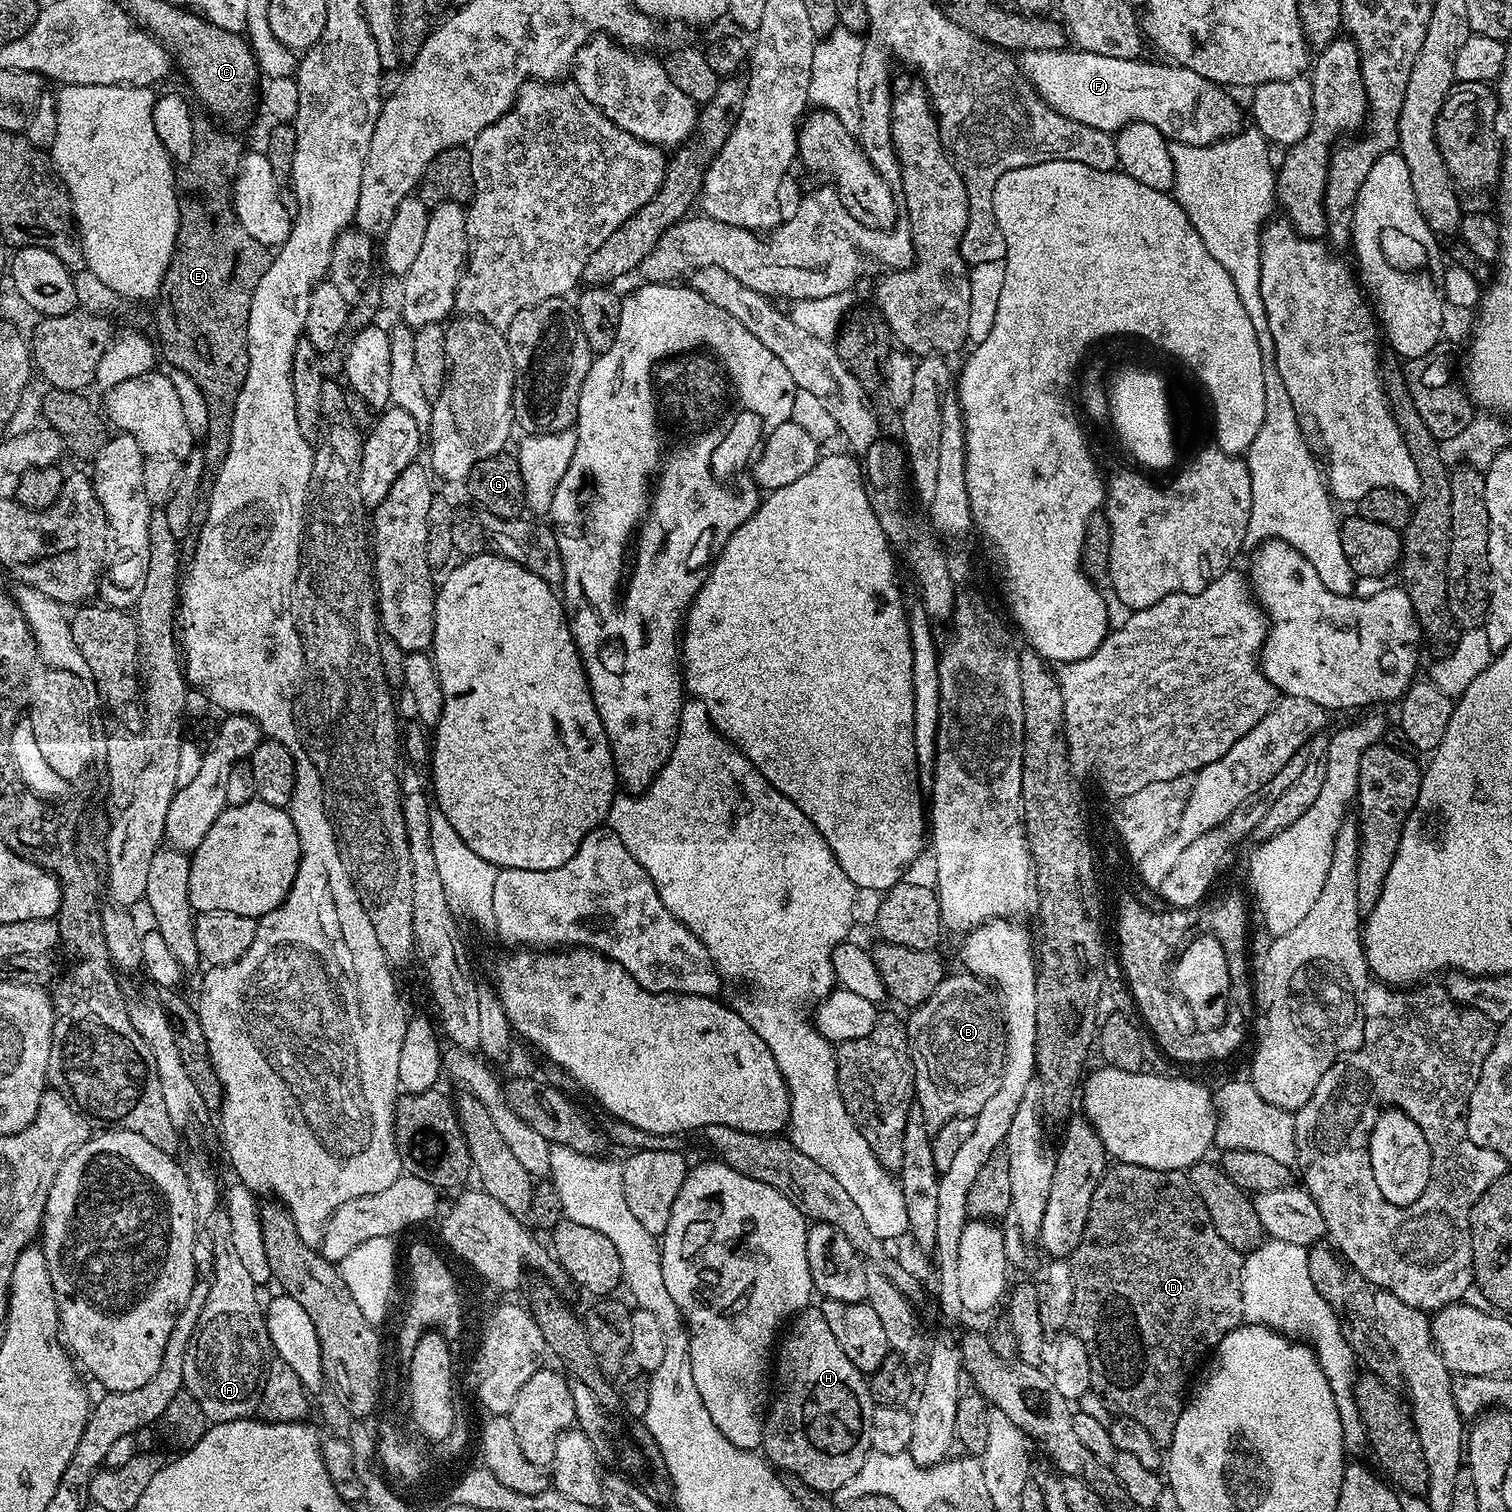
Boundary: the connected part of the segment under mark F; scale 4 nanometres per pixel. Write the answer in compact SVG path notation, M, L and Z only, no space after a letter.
M1079 50L1021 51L1018 72L1029 80L1031 91L1049 98L1053 111L1115 134L1127 124L1146 122L1177 144L1216 144L1241 131L1246 116L1240 113L1227 87L1181 68L1175 62L1151 64L1145 58L1106 58L1106 54Z

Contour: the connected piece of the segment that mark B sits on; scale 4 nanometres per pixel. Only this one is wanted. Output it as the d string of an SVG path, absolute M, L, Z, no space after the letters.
M960 970L957 976L945 975L938 982L938 986L934 990L934 994L930 994L930 998L926 998L926 1002L922 1002L918 1007L911 1009L909 1020L906 1020L906 1039L908 1047L912 1053L912 1071L916 1077L916 1091L914 1093L915 1107L920 1109L922 1118L926 1122L929 1130L941 1128L946 1122L950 1122L950 1118L958 1118L959 1116L976 1117L978 1110L982 1110L982 1106L986 1106L986 1101L992 1097L994 1090L1000 1081L1000 1071L1004 1065L1004 1030L1001 1021L998 1019L997 1013L988 1009L987 996L990 996L990 988L985 981L979 976L973 976L967 970Z

